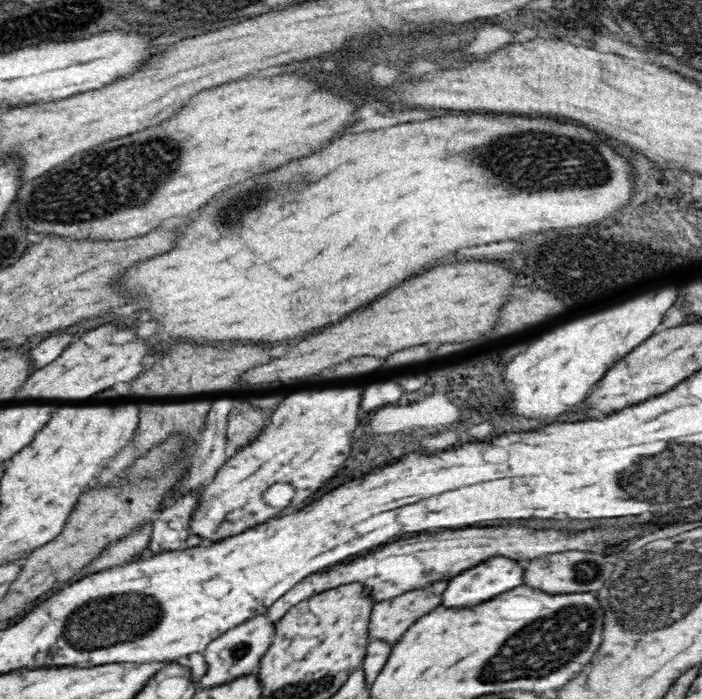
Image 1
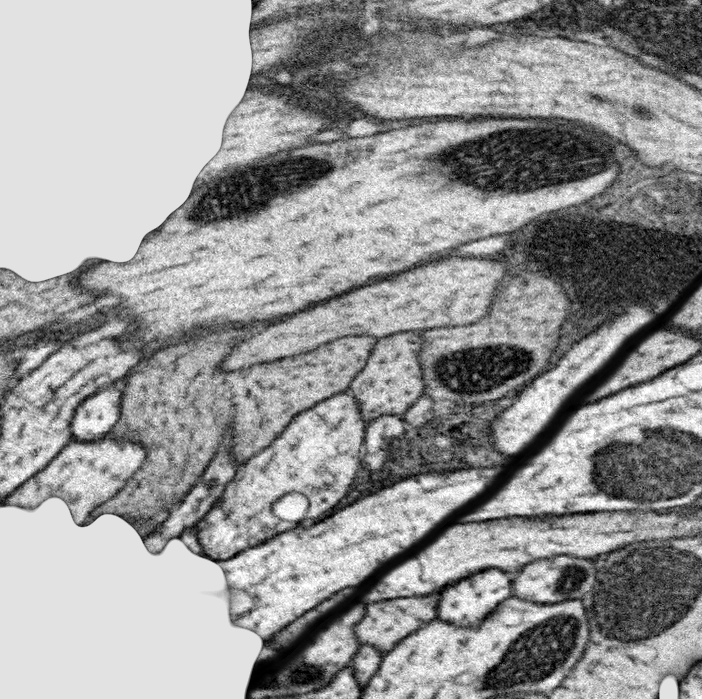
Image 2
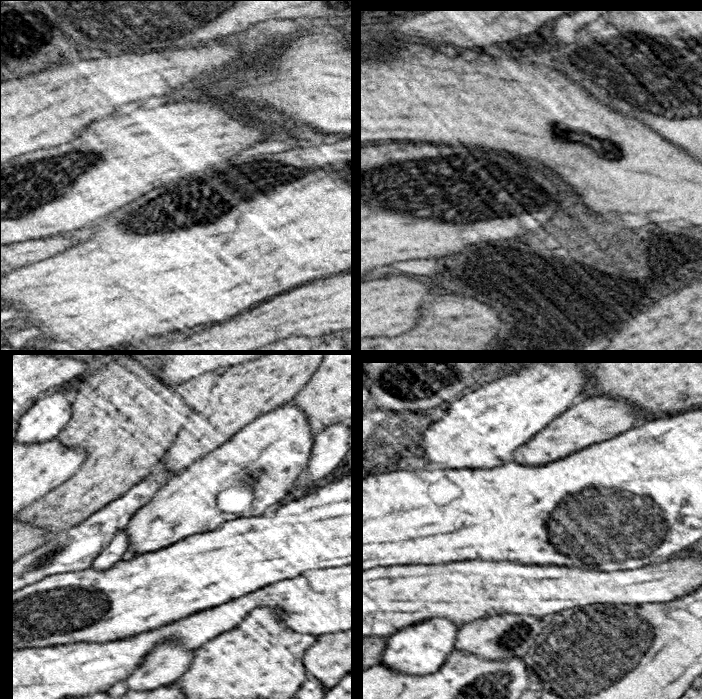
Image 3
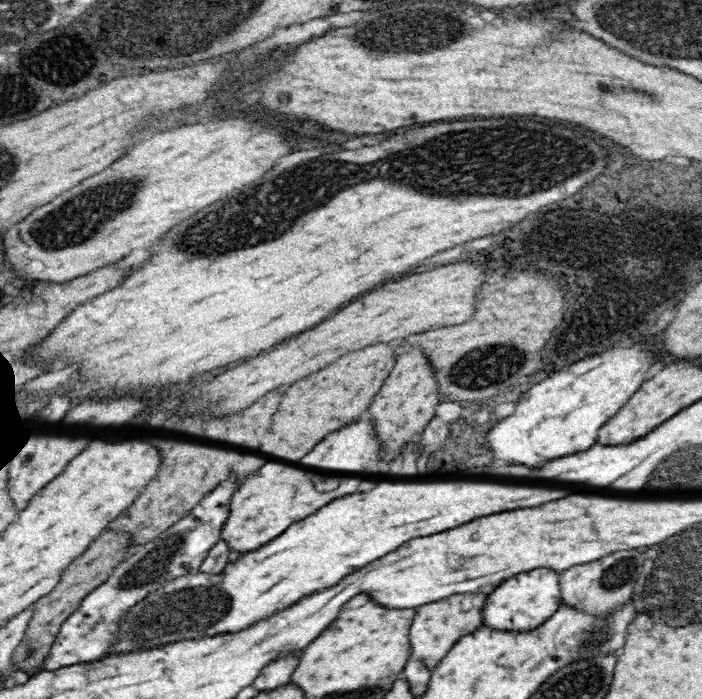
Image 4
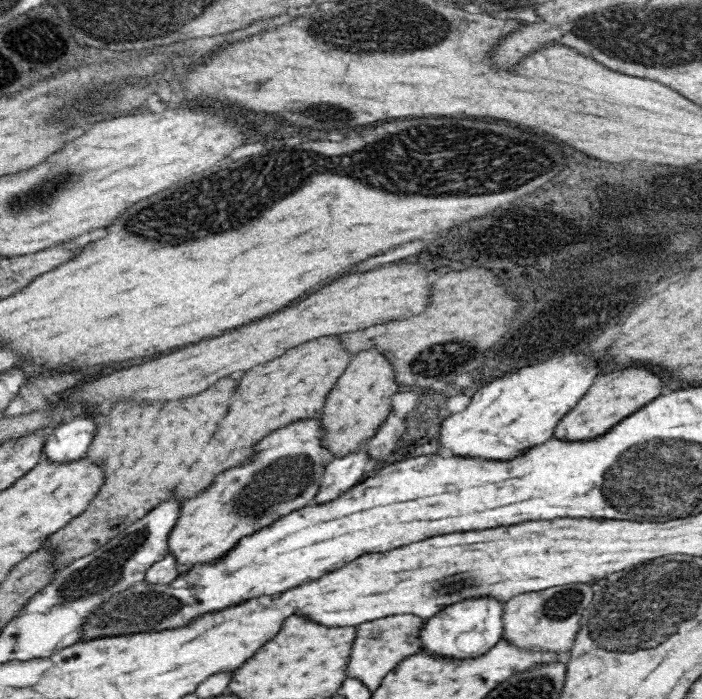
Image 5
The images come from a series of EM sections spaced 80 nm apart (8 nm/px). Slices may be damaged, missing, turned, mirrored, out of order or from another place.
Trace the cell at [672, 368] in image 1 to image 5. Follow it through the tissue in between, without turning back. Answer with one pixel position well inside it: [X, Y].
[615, 396]

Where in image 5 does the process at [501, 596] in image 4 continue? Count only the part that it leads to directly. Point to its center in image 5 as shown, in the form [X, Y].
[470, 628]

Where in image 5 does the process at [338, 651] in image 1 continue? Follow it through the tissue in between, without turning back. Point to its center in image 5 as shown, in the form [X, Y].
[293, 676]

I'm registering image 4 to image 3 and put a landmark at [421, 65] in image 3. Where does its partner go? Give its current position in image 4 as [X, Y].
[464, 38]

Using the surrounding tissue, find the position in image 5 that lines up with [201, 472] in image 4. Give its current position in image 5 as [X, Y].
[155, 480]

